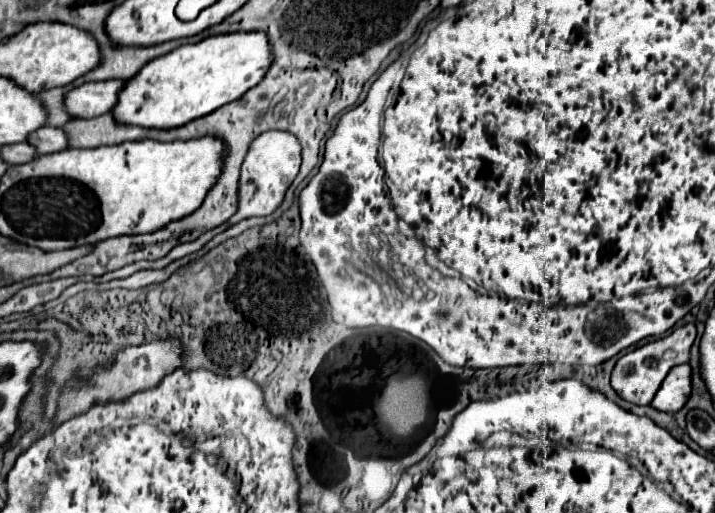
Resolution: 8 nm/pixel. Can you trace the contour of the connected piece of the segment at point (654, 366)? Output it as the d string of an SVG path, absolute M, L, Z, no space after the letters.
M685 324L681 328L675 328L669 336L659 338L655 342L649 342L641 348L635 348L627 354L623 354L617 362L615 368L611 372L611 386L613 390L627 402L631 404L639 404L645 406L651 402L651 398L655 396L655 392L659 390L663 378L667 376L667 372L683 362L689 362L689 348L695 340L695 324Z

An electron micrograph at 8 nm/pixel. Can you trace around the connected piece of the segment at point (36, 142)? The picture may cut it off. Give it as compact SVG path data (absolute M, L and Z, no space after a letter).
M43 126L43 130L37 130L35 134L31 134L27 142L33 144L35 150L39 150L39 154L51 154L51 152L59 152L67 148L65 132L53 126Z

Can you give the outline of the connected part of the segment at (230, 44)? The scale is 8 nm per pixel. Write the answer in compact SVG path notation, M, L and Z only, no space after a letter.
M235 32L235 34L219 34L209 36L195 44L183 44L151 62L147 62L139 74L125 80L127 86L119 92L119 104L115 102L115 110L111 114L115 116L115 122L127 124L127 126L141 126L141 128L179 128L195 118L201 118L209 114L211 110L217 110L219 106L225 106L237 98L241 98L249 88L257 86L265 72L271 66L271 46L269 38L263 32Z

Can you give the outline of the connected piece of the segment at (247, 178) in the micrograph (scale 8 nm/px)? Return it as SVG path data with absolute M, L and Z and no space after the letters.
M267 130L259 134L259 138L251 142L251 150L247 150L245 154L241 176L239 176L239 210L229 220L237 224L239 220L251 216L271 214L281 204L285 190L297 176L299 164L301 164L301 144L293 134L281 130Z

